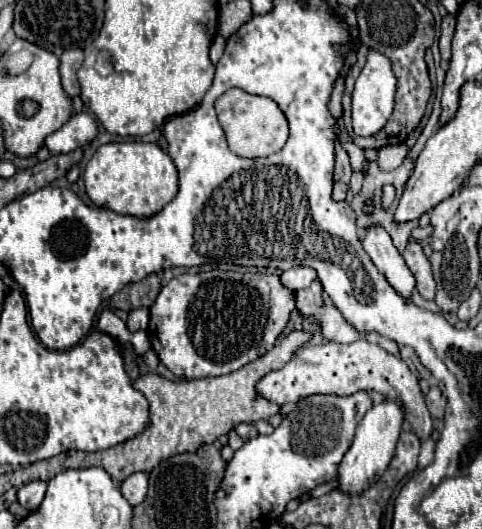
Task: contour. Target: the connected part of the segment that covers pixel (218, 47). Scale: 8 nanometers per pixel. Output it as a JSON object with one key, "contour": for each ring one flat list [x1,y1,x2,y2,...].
{"contour":[[218,34,218,36,214,38,212,46,210,46,210,60,212,60,214,64,220,60,222,52,224,52,224,46,226,46,226,40,224,40,224,38,220,38,220,34]]}

